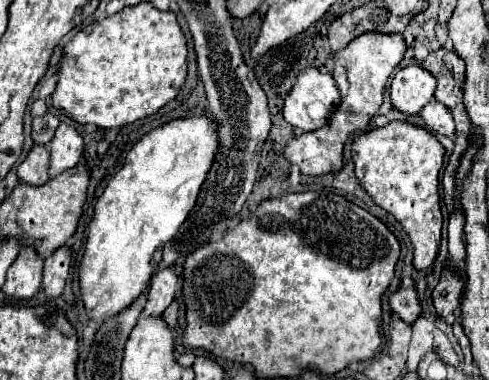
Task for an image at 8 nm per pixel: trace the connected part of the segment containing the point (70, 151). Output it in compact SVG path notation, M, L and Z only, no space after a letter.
M61 123L55 131L55 137L49 143L49 177L55 177L81 161L83 139L75 127Z

